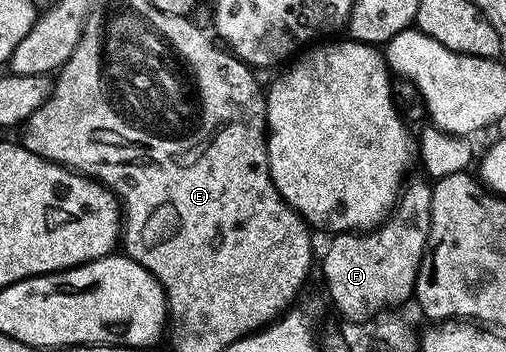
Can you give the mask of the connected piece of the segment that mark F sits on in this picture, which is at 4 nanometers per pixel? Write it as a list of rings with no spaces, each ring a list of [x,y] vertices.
[[[407,180],[393,209],[378,228],[335,233],[329,238],[333,249],[322,259],[322,275],[335,309],[348,322],[367,324],[389,306],[386,304],[390,301],[390,279],[394,283],[407,279],[406,291],[414,291],[412,279],[418,276],[430,234],[432,185],[426,181]]]

